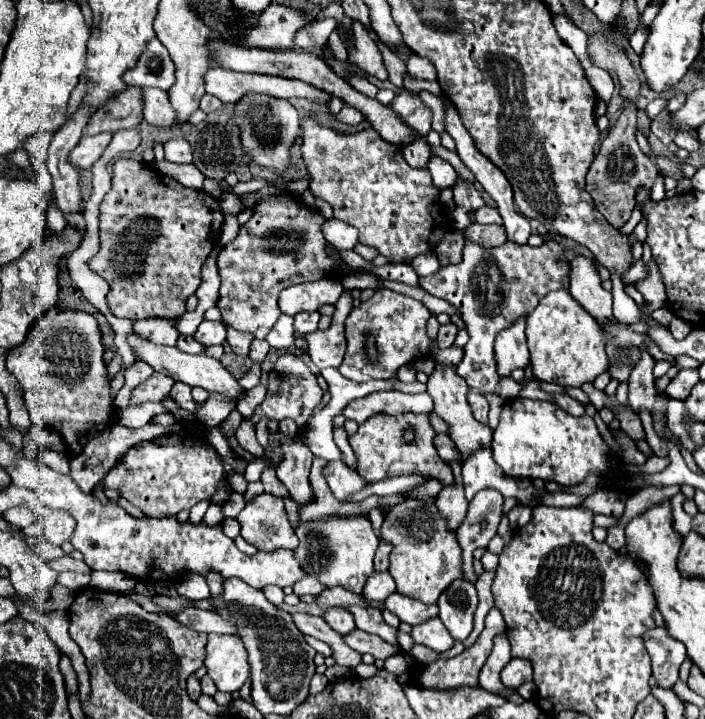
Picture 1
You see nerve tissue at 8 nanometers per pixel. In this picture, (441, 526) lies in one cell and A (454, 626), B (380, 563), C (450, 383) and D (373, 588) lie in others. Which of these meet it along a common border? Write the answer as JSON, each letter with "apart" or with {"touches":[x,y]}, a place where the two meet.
{"A":{"touches":[447,587]},"B":{"touches":[390,552]},"C":"apart","D":{"touches":[393,580]}}

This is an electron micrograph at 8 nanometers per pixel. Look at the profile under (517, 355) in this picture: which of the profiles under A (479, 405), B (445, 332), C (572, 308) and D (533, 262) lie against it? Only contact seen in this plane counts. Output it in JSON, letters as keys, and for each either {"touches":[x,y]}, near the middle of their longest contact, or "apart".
{"A":"apart","B":"apart","C":{"touches":[526,338]},"D":{"touches":[494,341]}}

